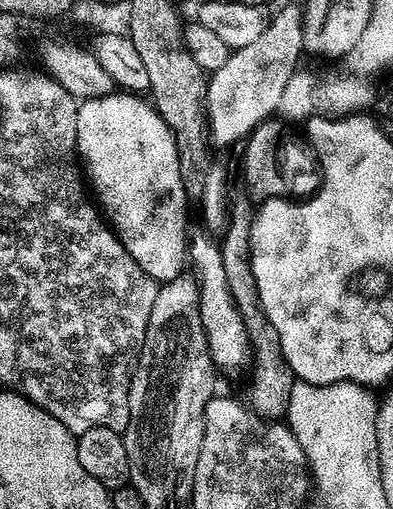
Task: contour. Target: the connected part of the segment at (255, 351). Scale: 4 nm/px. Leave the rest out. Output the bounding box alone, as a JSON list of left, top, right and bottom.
[219,187,295,419]

